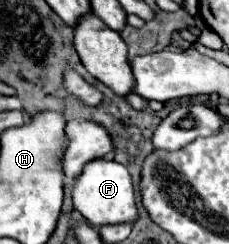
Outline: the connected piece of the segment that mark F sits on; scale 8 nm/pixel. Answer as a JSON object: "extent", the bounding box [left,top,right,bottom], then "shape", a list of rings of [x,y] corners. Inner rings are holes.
{"extent":[73,158,139,228],"shape":[[[99,158],[83,168],[73,188],[73,204],[95,228],[105,224],[135,224],[139,218],[131,174],[123,164],[115,160],[107,162]]]}

